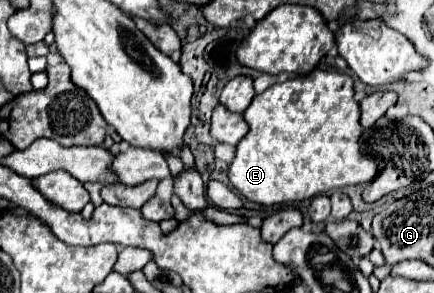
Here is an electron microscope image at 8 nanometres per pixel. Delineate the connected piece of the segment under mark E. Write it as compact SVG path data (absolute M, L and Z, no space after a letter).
M315 69L307 77L293 77L271 85L251 101L243 115L249 123L249 133L237 145L235 159L229 167L229 181L249 201L261 205L303 201L331 189L367 183L375 179L379 171L375 161L367 159L359 149L363 127L359 123L359 105L353 99L353 79L349 75Z

